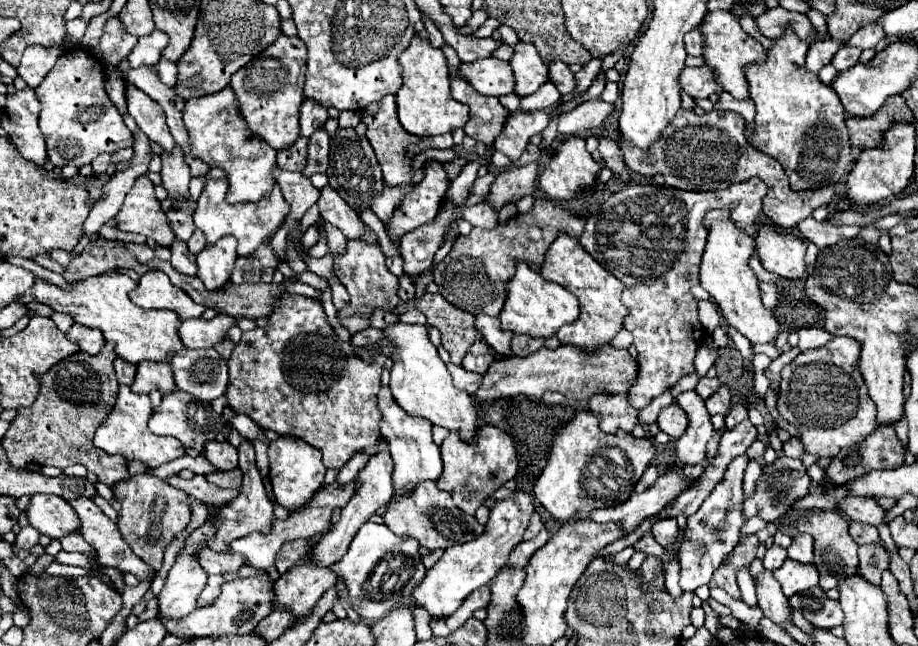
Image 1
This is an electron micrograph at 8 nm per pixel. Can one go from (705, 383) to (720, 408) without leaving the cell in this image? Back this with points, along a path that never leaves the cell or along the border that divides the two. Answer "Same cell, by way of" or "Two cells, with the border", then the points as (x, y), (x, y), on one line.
Two cells, with the border (705, 401), (707, 400), (707, 398), (710, 398), (716, 391), (718, 391), (722, 383)

